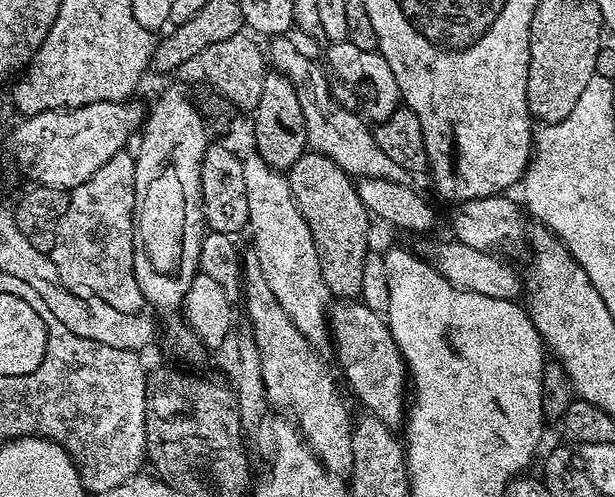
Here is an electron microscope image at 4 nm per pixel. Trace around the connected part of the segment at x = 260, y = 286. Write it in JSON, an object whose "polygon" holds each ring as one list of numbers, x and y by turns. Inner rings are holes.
{"polygon":[[253,253,241,260,242,299,246,303,246,315,250,318,249,334,258,346,258,363,262,366,262,386,267,400,287,407,294,414,296,424,305,444,314,456,326,466,331,475,345,476,352,465,352,414,346,408,326,363,319,352,292,325,292,317,280,309,280,301,272,293,264,273,260,273,260,261]]}

